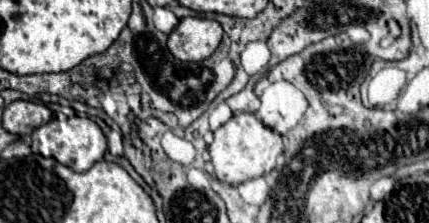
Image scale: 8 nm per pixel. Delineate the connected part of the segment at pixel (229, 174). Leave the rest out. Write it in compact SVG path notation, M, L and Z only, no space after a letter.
M249 112L233 114L221 128L215 130L215 140L209 146L213 172L219 182L241 184L251 178L259 178L275 168L277 156L283 152L283 138L279 132L267 128Z

